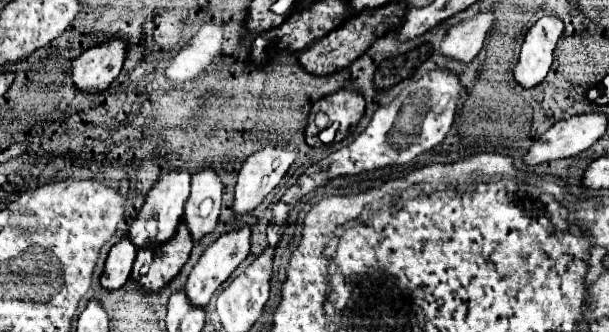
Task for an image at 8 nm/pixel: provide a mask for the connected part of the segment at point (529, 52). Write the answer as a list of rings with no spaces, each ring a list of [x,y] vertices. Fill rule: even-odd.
[[[540,18],[538,24],[534,24],[522,44],[518,64],[514,66],[514,80],[530,90],[544,82],[550,66],[552,66],[552,52],[562,36],[564,24],[558,18]]]

